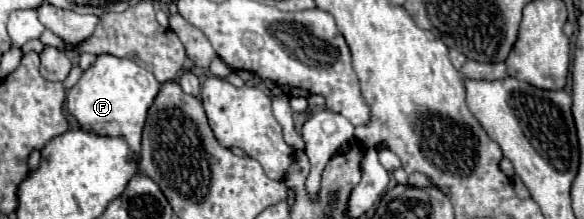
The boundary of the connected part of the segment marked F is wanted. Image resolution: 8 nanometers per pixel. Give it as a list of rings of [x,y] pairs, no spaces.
[[[99,55],[79,79],[79,83],[67,91],[67,111],[77,119],[83,131],[123,137],[131,149],[131,161],[139,161],[141,155],[141,133],[145,127],[147,111],[153,105],[161,83],[131,59],[117,59],[113,55]]]

